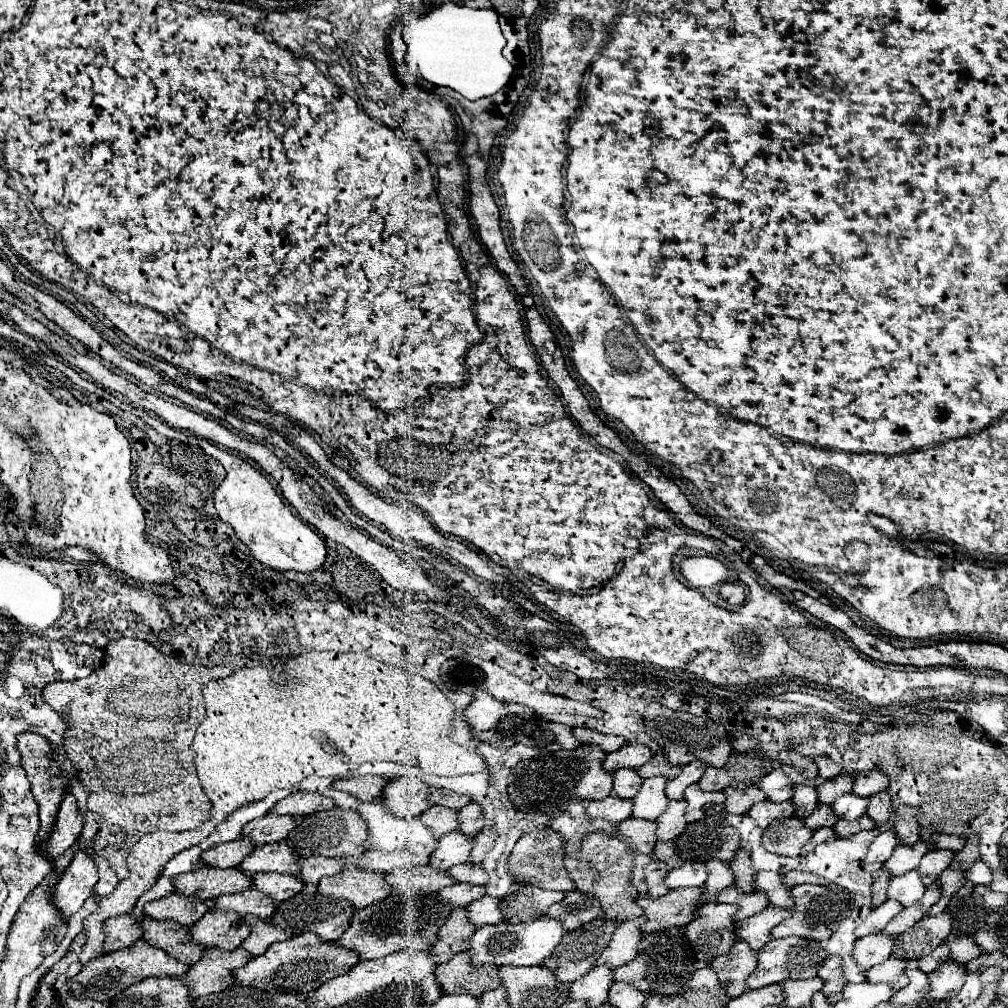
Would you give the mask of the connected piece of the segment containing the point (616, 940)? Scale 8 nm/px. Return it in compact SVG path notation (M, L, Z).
M645 917L623 921L615 929L605 953L601 953L601 957L597 957L595 965L605 965L609 969L617 969L617 967L633 961L637 955L639 941L641 941L641 923L643 921L645 921Z

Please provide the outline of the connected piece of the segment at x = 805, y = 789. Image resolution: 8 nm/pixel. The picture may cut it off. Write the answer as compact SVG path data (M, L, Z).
M797 785L793 789L791 801L795 805L795 817L805 819L817 807L817 791L815 787L809 787L809 785Z

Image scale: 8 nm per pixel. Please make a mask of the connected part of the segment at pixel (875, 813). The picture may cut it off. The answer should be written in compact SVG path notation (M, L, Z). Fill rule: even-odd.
M881 791L881 793L875 793L873 797L869 797L867 815L875 821L877 827L881 827L887 821L889 809L891 809L891 797L887 791Z

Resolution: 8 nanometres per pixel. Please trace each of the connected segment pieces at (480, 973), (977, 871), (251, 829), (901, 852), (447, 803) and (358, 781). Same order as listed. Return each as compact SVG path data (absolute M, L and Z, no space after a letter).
M457 953L449 963L443 963L435 969L437 983L441 985L443 995L469 993L481 997L485 991L499 987L499 967L497 965L471 965L469 953Z
M975 861L973 867L965 871L965 879L973 885L989 885L991 883L991 869L983 861Z
M267 813L261 819L253 819L243 827L241 837L249 837L253 845L277 843L287 837L287 833L295 827L295 817L291 815L275 815Z
M917 841L915 845L897 845L897 849L893 851L893 855L883 863L883 867L889 871L889 875L903 875L911 869L917 869L921 857L931 851L933 845L921 843Z
M439 789L439 791L433 791L429 795L429 801L433 805L441 805L441 807L449 807L453 811L459 811L461 807L469 805L471 799L465 797L465 795L457 795L457 793L451 793L451 791L445 791L445 789Z
M355 777L355 779L337 779L333 789L345 791L361 801L375 801L381 797L387 779L383 777Z

